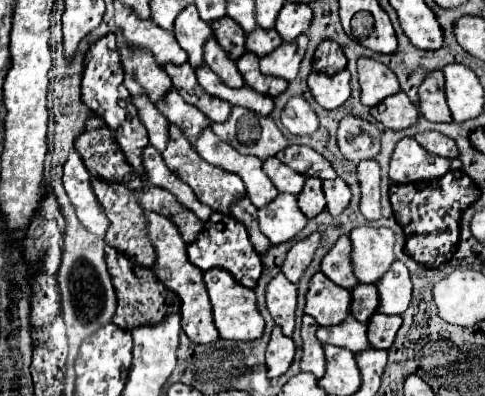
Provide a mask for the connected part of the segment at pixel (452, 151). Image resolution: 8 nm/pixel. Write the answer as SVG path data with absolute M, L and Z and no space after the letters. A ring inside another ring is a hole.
M421 132L421 134L415 136L415 140L431 154L437 154L437 156L443 156L443 158L449 158L449 160L459 156L457 144L449 136L443 136L439 132Z

